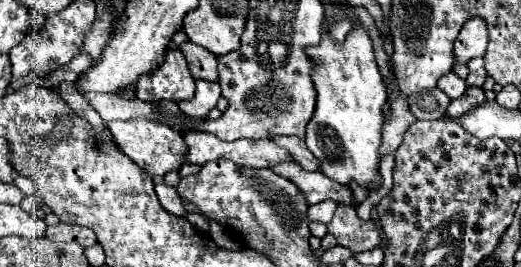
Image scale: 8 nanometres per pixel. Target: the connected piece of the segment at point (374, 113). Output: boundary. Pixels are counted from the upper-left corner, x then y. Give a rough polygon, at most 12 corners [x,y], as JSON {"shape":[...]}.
{"shape":[[367,30],[305,50],[305,142],[345,186],[381,184],[387,92]]}

